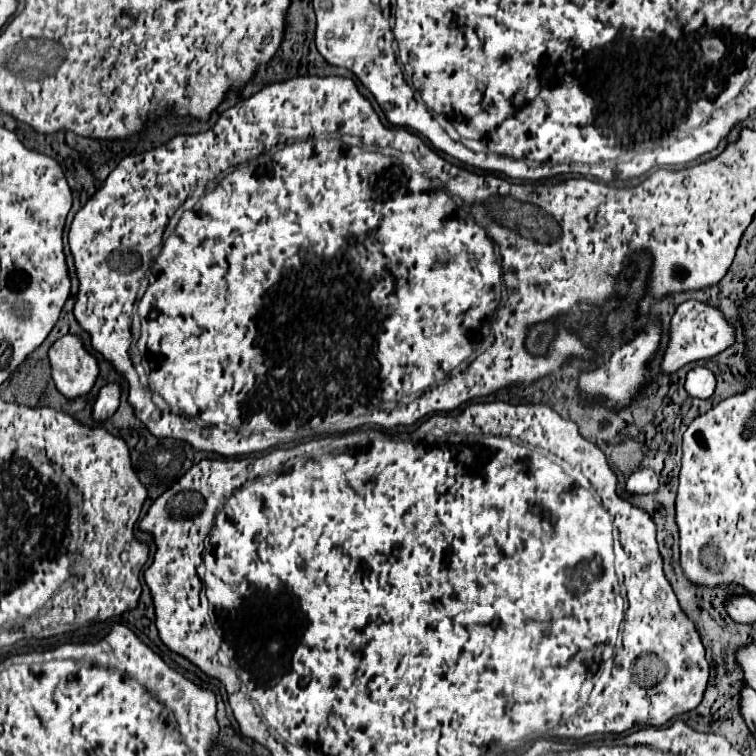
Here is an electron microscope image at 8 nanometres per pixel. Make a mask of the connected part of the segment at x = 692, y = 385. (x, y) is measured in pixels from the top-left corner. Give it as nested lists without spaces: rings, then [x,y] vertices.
[[[695,366],[687,372],[687,382],[685,382],[685,390],[695,396],[695,398],[711,398],[711,394],[715,392],[715,374],[705,368],[705,366]]]

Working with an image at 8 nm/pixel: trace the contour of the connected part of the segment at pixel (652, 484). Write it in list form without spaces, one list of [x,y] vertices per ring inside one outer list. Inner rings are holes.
[[[649,468],[635,470],[627,479],[625,489],[630,494],[653,494],[659,490],[657,474]]]

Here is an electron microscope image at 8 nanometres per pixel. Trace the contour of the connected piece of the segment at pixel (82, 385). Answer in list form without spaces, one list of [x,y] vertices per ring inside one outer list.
[[[75,334],[59,338],[49,350],[49,360],[55,386],[65,398],[87,394],[99,376],[97,358],[85,350],[83,340]]]

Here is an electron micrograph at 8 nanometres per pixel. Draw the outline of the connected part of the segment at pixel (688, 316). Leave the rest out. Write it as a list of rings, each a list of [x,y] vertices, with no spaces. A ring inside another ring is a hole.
[[[687,300],[677,308],[677,312],[671,318],[671,334],[661,370],[665,374],[671,374],[689,362],[713,358],[733,344],[735,344],[735,326],[727,320],[727,316],[719,308],[699,300]]]

